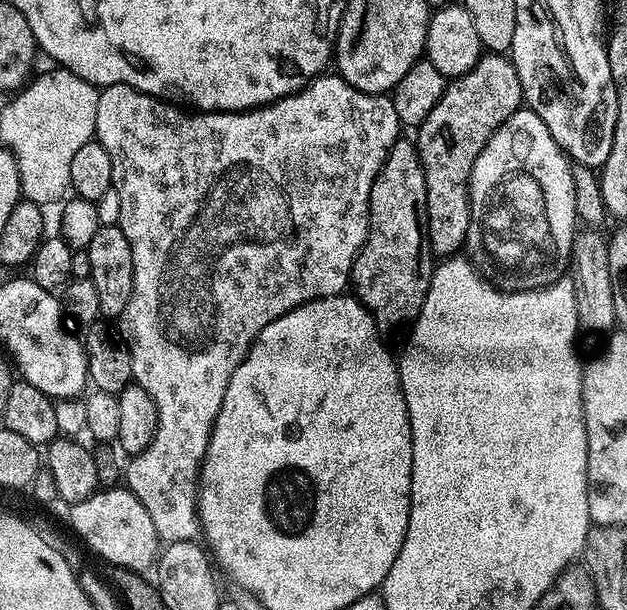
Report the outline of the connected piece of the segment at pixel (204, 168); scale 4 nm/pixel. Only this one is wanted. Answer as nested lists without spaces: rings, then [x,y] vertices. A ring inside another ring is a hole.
[[[338,75],[327,76],[316,77],[305,88],[290,97],[282,97],[281,100],[272,101],[269,105],[237,113],[218,111],[186,113],[183,110],[186,108],[178,104],[150,97],[149,94],[128,85],[104,85],[99,89],[94,140],[101,142],[105,151],[109,151],[109,159],[113,163],[111,184],[121,195],[119,226],[121,231],[125,231],[125,239],[129,239],[131,244],[135,272],[133,295],[129,299],[129,307],[123,312],[121,329],[125,334],[127,350],[131,353],[131,375],[134,384],[149,391],[153,403],[157,403],[159,420],[157,431],[153,435],[153,443],[149,443],[144,453],[134,454],[126,462],[125,485],[139,500],[145,516],[153,519],[153,527],[160,542],[193,541],[200,536],[201,526],[197,506],[201,462],[203,456],[207,454],[211,432],[221,411],[229,379],[245,359],[257,335],[261,335],[261,331],[269,327],[269,323],[273,323],[281,315],[293,311],[307,301],[316,301],[318,297],[340,296],[348,288],[355,256],[359,254],[359,249],[367,237],[371,185],[377,179],[389,151],[395,142],[400,140],[401,126],[390,96],[362,93]]]

